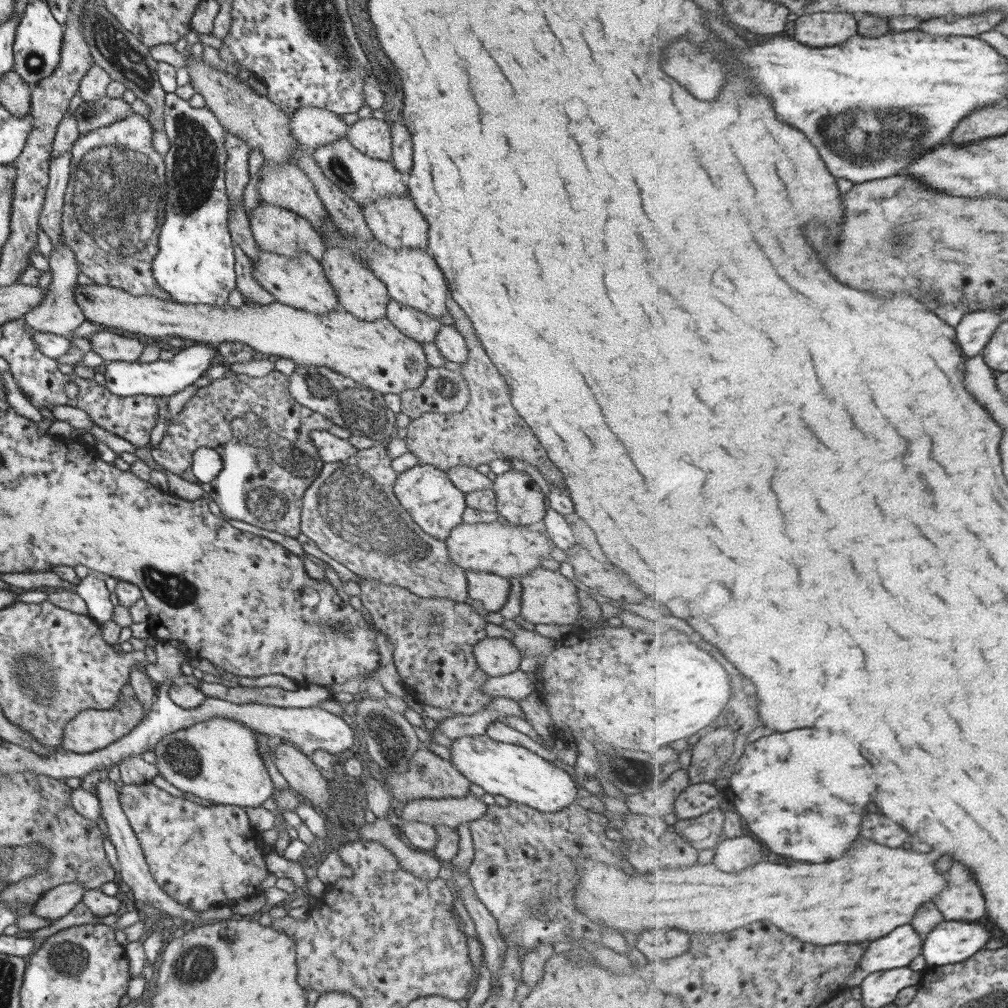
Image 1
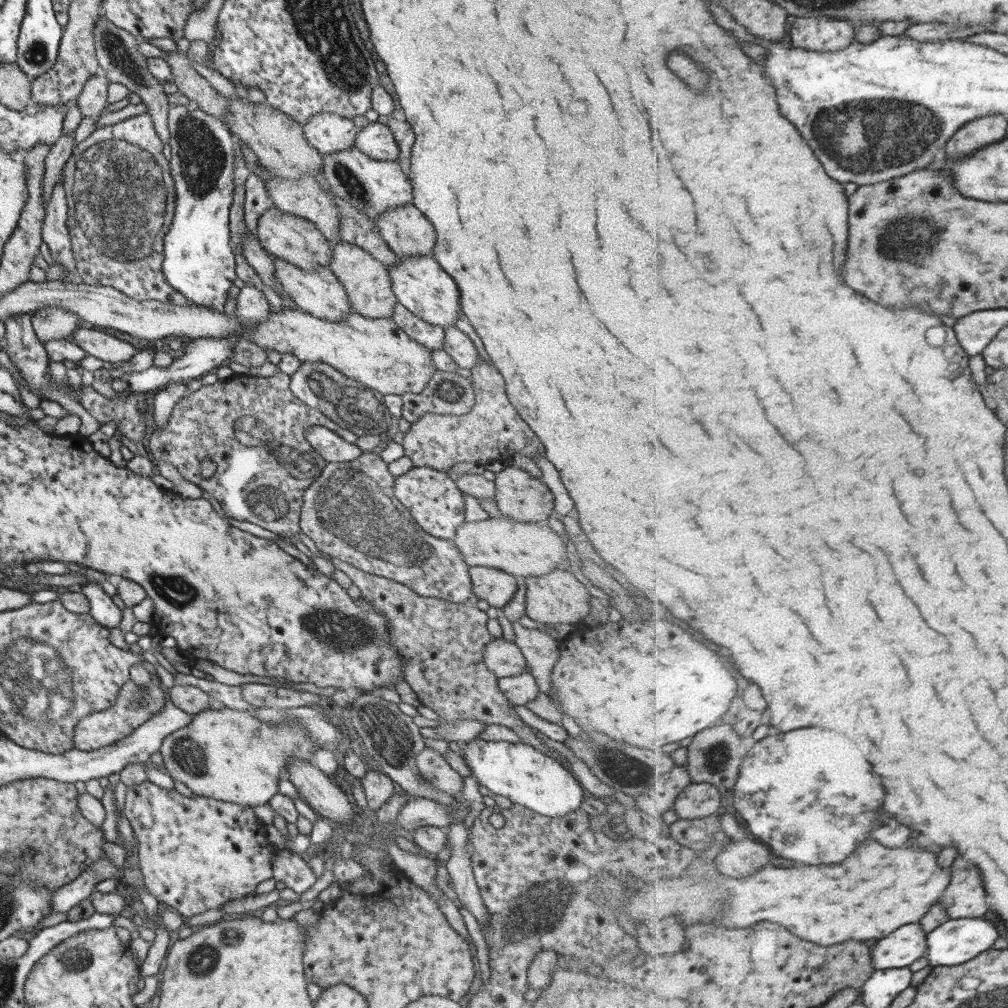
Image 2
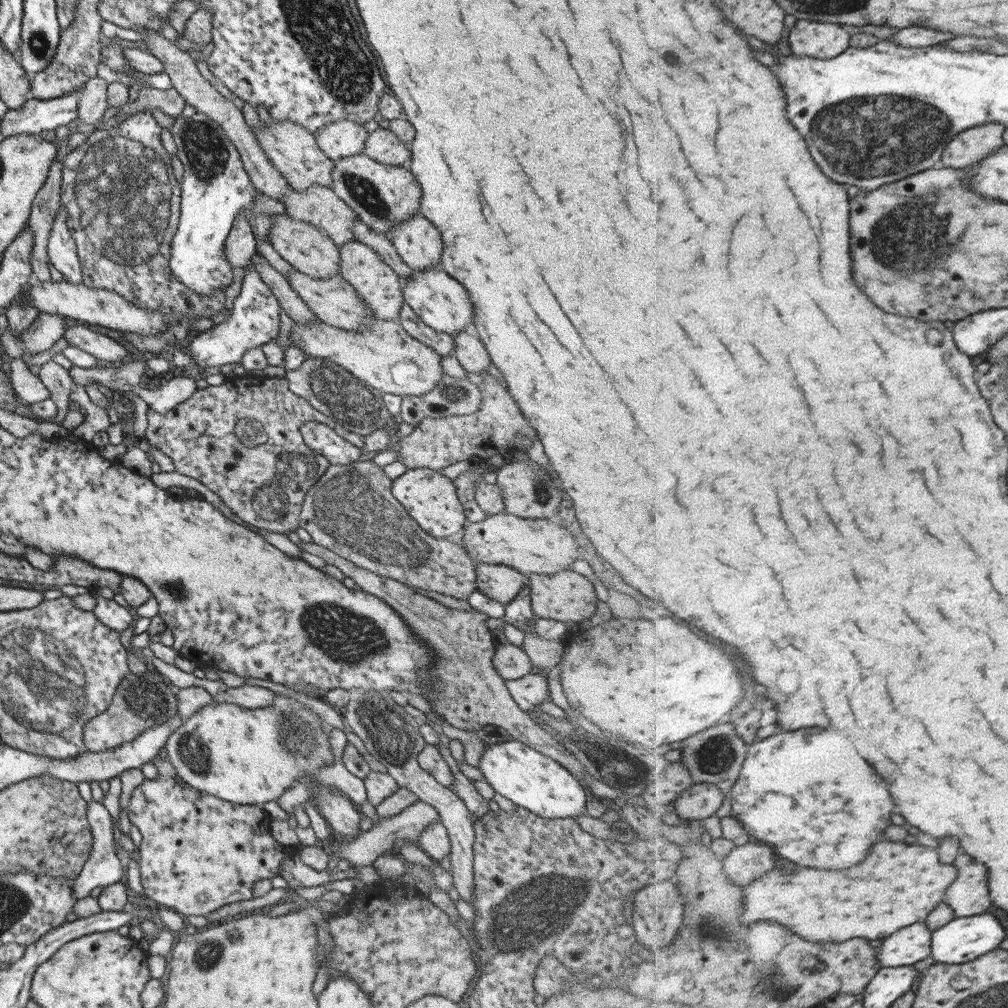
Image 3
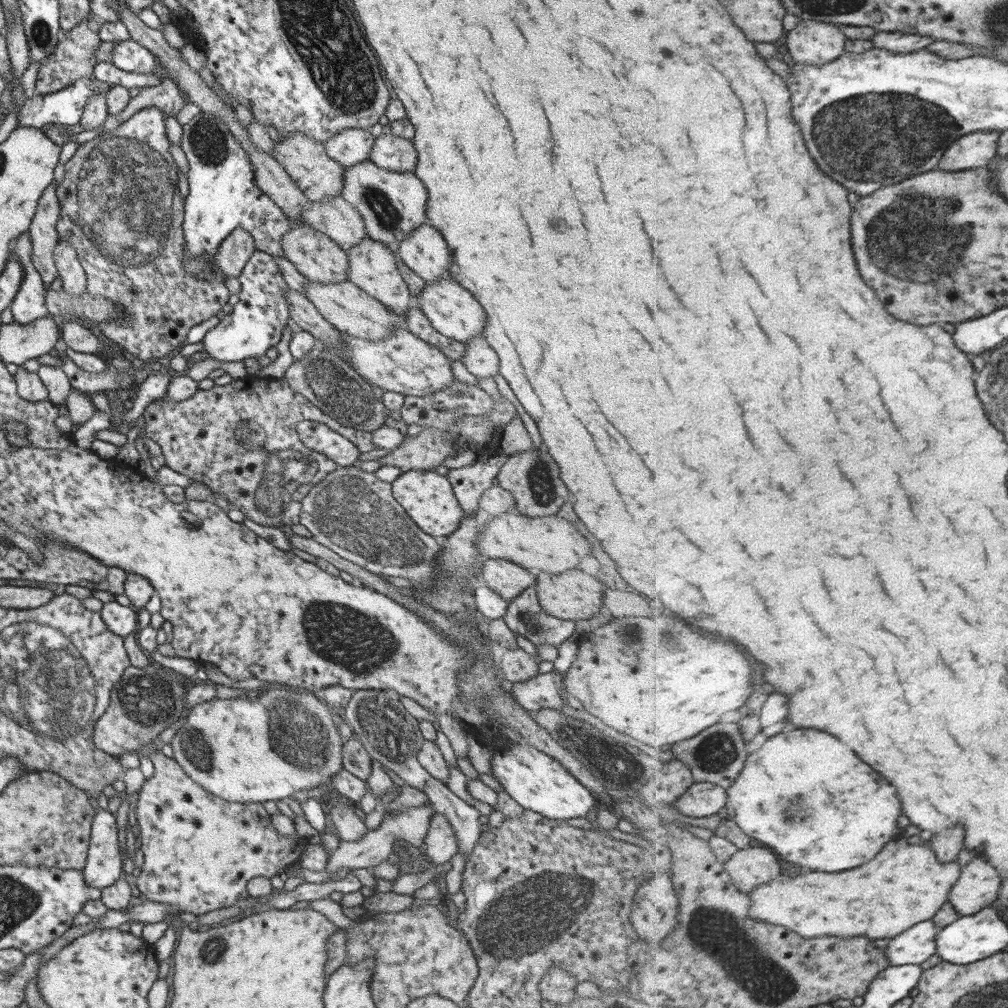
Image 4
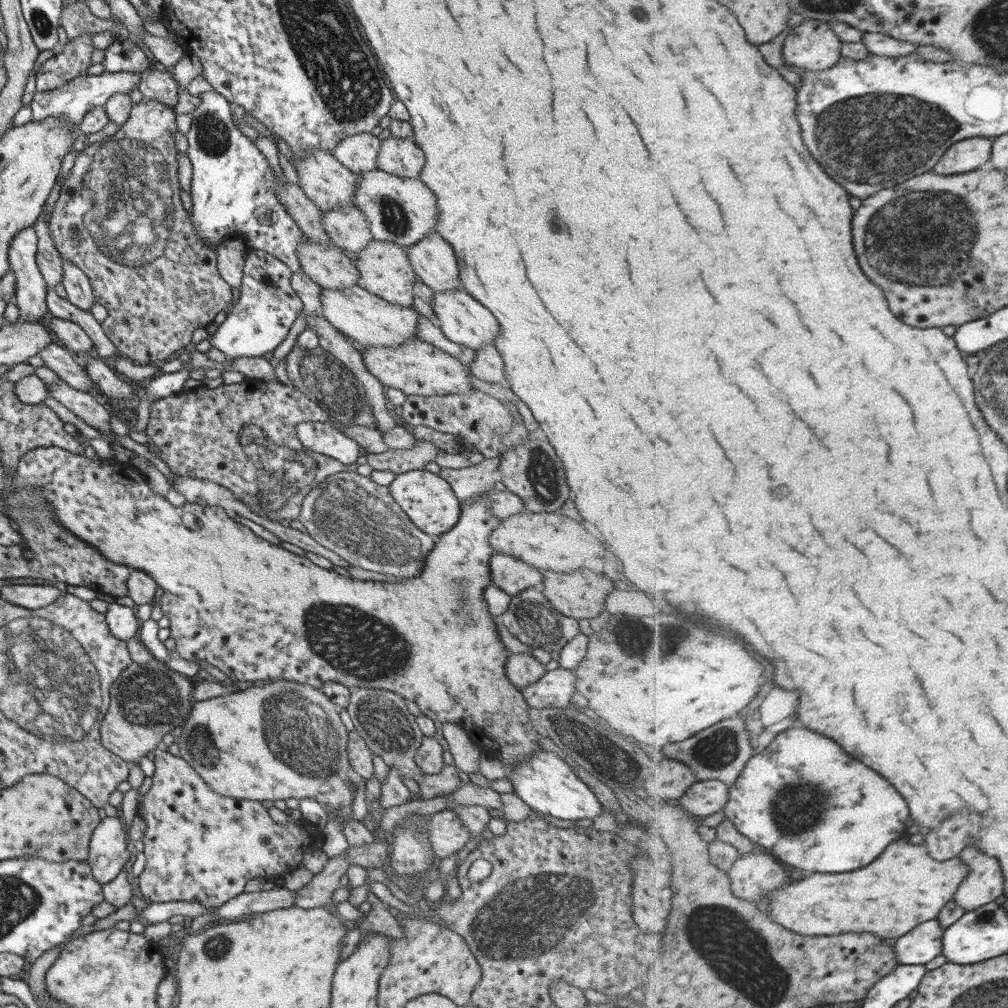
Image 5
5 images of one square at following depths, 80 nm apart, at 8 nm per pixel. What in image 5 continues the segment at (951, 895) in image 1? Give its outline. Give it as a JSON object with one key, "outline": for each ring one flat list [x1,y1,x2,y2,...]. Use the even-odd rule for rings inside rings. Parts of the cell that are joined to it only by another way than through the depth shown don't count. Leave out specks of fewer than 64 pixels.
{"outline":[[971,846,963,852,963,862,971,864,971,876,959,888,959,896,955,896,959,906,971,912,1005,896,1005,876,997,858]]}

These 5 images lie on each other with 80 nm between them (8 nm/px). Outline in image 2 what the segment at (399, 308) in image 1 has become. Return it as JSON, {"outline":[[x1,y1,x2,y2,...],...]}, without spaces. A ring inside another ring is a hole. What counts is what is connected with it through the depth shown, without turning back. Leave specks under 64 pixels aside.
{"outline":[[395,303,391,320,398,328,414,342,427,347,429,350,438,350,443,347,444,330,433,326,413,315,402,304]]}

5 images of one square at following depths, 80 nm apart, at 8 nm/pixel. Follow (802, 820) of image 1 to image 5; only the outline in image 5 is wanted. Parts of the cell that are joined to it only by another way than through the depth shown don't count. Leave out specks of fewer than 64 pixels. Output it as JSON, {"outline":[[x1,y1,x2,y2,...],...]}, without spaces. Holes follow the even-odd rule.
{"outline":[[807,728,787,729,776,735,765,749,755,753,739,775,737,782,730,787,730,802,726,805,723,812,725,817,731,820,743,835,747,836,753,843,764,847,767,852,773,852,783,862,787,862,787,864,791,864,795,868,811,870,811,872,833,872,833,874,849,872,849,870,855,870,855,868,863,868,863,866,871,864,873,860,877,860,887,850,887,846,891,842,899,840,905,834,907,820,911,818,911,812,909,812,909,806,907,806,905,798,893,788,893,784,889,780,885,780,879,772,871,770,863,762,859,762,853,756,849,756,847,752,843,752,841,746,837,742,833,742,831,738,821,736,821,734,817,734,813,730,807,730]]}

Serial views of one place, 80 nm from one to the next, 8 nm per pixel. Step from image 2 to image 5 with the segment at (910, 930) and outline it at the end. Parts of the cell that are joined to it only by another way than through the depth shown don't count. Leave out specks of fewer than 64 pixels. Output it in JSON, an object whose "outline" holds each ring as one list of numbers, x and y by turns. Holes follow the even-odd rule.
{"outline":[[931,920,909,932,895,944,901,965,926,965,943,955,943,936,946,929,939,920]]}

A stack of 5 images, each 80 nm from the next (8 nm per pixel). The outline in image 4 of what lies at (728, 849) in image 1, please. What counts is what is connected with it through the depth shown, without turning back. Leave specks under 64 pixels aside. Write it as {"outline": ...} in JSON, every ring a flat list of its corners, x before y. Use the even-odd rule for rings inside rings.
{"outline":[[766,846,739,850,726,863,726,872,739,889,751,894,762,884,781,876,781,864,773,852]]}

